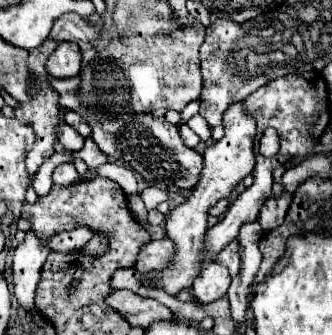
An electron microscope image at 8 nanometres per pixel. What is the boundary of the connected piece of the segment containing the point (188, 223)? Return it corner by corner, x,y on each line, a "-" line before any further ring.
242,102
232,104
224,116
222,140
218,140
216,144
212,144
204,152
204,170
202,170
196,190
192,192
192,196
184,204
172,208
172,212
166,218
166,234
174,242
174,256
170,260
170,270
168,268
160,270
154,284
150,284
148,280
142,280
142,284
162,288
170,296
176,296
180,290
192,286
194,278
202,270
202,260
204,260
202,246
204,246
204,234
206,234
206,226
208,226
208,218
206,218
208,208
214,206
218,200
228,198
232,194
232,190
252,172
252,168
254,168
254,136
256,136
254,118
246,116

